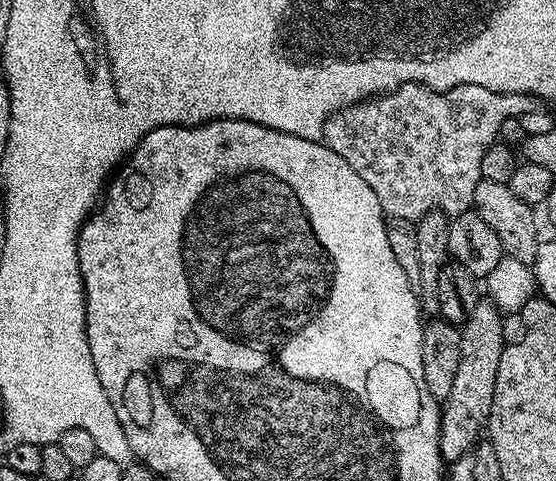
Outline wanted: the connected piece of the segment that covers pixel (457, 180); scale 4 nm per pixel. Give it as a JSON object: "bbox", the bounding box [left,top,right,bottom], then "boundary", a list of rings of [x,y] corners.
{"bbox":[322,83,540,221],"boundary":[[[406,83],[403,87],[396,88],[395,91],[388,91],[385,95],[379,95],[361,103],[354,103],[350,107],[344,108],[343,111],[337,111],[335,115],[330,116],[330,120],[324,125],[322,139],[326,146],[331,147],[336,153],[340,153],[340,157],[344,157],[344,161],[348,161],[348,165],[352,165],[352,169],[356,169],[356,173],[360,173],[360,177],[364,177],[364,181],[368,181],[368,186],[372,189],[372,193],[376,193],[383,212],[390,219],[419,221],[430,211],[436,210],[445,212],[446,215],[453,217],[461,215],[463,211],[471,210],[474,194],[476,193],[476,185],[483,179],[484,153],[488,153],[488,149],[492,144],[499,142],[503,122],[508,118],[516,118],[524,113],[537,111],[539,107],[540,100],[537,95],[500,93],[492,89],[484,89],[484,85],[460,85],[447,91],[433,91],[431,87],[426,87],[422,83]]]}

